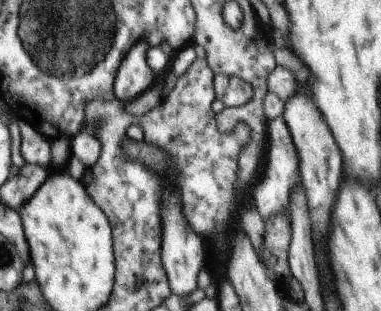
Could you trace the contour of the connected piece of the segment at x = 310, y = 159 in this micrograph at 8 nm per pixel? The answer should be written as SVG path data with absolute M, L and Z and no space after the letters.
M298 82L296 94L285 102L282 117L296 144L298 162L300 162L300 178L302 178L302 184L304 184L306 196L308 196L312 236L320 244L326 244L326 232L328 232L328 222L330 222L330 210L334 204L334 192L338 190L338 184L342 178L342 154L336 148L334 136L332 136L326 120L322 118L318 106L310 98L310 92L304 82Z

